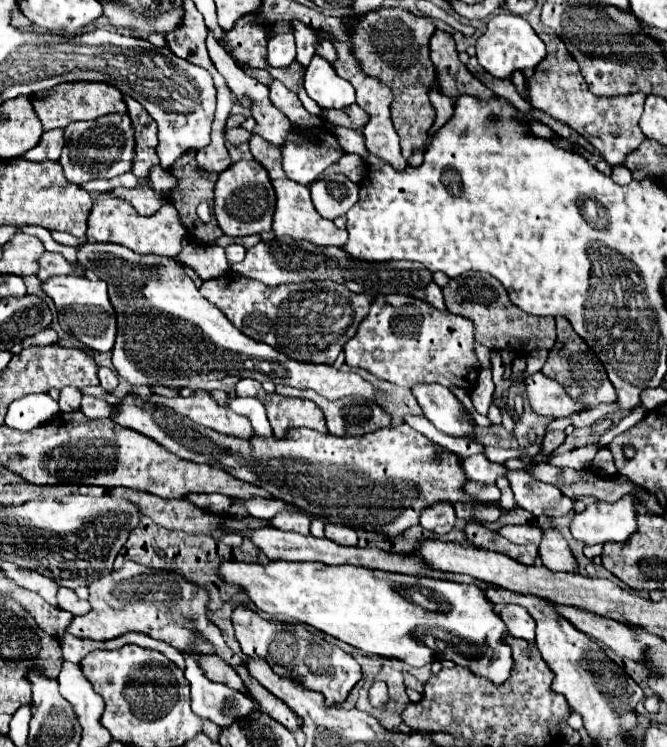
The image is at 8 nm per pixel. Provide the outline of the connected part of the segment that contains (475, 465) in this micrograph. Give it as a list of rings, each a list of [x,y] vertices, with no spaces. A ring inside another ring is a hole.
[[[482,453],[462,459],[462,467],[470,481],[480,481],[480,483],[494,483],[496,477],[505,477],[507,469],[504,464],[488,461]]]

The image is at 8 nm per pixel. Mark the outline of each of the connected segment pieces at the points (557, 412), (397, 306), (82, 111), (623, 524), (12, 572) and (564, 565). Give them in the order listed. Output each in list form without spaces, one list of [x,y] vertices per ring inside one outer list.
[[[540,373],[528,377],[524,381],[524,389],[534,413],[538,415],[558,419],[584,411],[582,403],[574,403],[574,399],[570,399],[570,395],[564,391],[562,385]]]
[[[378,295],[358,333],[344,347],[346,363],[360,367],[400,387],[412,389],[420,383],[462,387],[466,393],[478,383],[480,363],[474,353],[474,325],[470,319],[438,311],[422,299],[406,295]]]
[[[82,81],[82,83],[60,83],[58,87],[34,95],[32,107],[42,121],[44,131],[66,127],[72,121],[92,121],[108,113],[126,113],[126,103],[122,99],[122,93],[110,85],[110,83],[98,83],[98,81]]]
[[[626,495],[616,503],[598,501],[586,505],[582,513],[576,513],[572,517],[570,533],[584,545],[626,541],[632,533],[636,533],[632,495]]]
[[[4,563],[4,565],[2,565],[2,571],[4,571],[10,579],[14,579],[20,587],[38,593],[46,603],[50,603],[52,607],[58,607],[58,605],[56,605],[58,585],[56,585],[52,579],[48,579],[48,577],[36,573],[36,571],[24,571],[24,569],[20,569],[18,565],[14,565],[14,563]]]
[[[544,529],[542,543],[538,545],[538,555],[542,563],[552,571],[576,571],[576,559],[558,529]]]

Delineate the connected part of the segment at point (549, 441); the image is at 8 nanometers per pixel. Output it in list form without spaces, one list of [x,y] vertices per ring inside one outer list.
[[[550,431],[550,433],[546,433],[546,437],[542,439],[542,451],[540,453],[544,453],[544,455],[550,455],[562,441],[564,441],[564,431]]]

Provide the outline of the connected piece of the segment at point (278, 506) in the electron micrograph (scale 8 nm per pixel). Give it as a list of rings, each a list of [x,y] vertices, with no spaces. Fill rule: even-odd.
[[[248,499],[248,501],[240,501],[240,505],[246,505],[248,513],[258,519],[272,519],[276,513],[284,509],[294,509],[292,505],[280,499]]]

